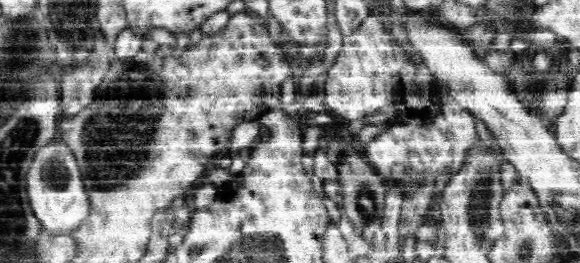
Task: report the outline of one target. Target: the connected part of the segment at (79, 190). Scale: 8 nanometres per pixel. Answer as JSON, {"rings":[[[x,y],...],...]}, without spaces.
{"rings":[[[51,142],[37,151],[27,175],[33,213],[43,223],[45,230],[53,234],[73,232],[91,214],[91,199],[75,158],[73,150],[65,142]]]}

